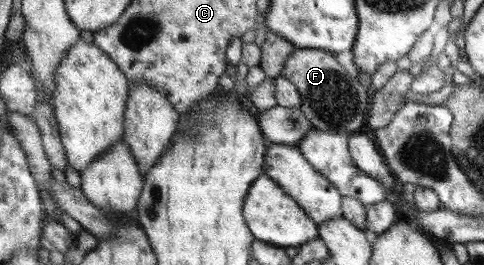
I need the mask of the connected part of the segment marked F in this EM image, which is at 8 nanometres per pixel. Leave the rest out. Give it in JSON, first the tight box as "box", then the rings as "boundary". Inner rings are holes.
{"box":[281,49,369,134],"boundary":[[[294,49],[287,56],[281,70],[281,76],[286,80],[289,80],[296,87],[301,98],[301,105],[299,109],[305,116],[306,120],[310,122],[312,127],[321,129],[324,132],[346,132],[348,134],[357,134],[360,130],[360,126],[364,124],[366,110],[369,110],[368,94],[358,94],[358,92],[348,94],[350,84],[354,84],[354,82],[352,82],[352,80],[348,80],[348,78],[342,78],[342,74],[344,74],[344,72],[342,72],[342,66],[340,66],[340,62],[336,62],[336,60],[332,58],[332,54],[326,54],[326,51],[312,49]]]}

